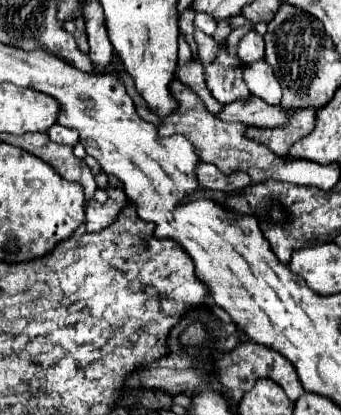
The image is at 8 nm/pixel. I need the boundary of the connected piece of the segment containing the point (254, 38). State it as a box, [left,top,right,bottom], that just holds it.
[238,29,264,63]

